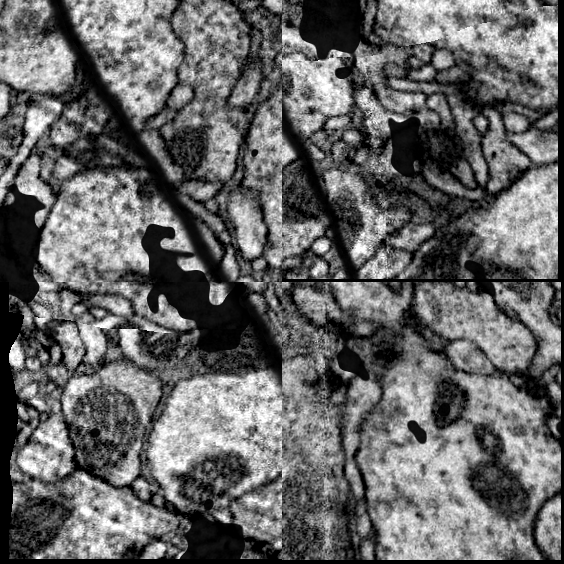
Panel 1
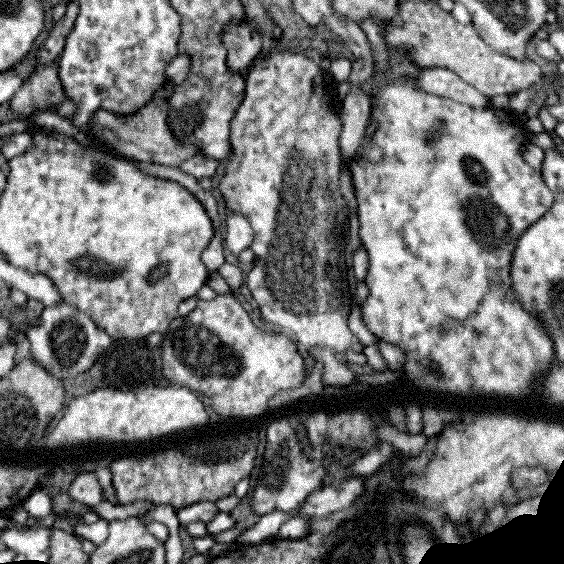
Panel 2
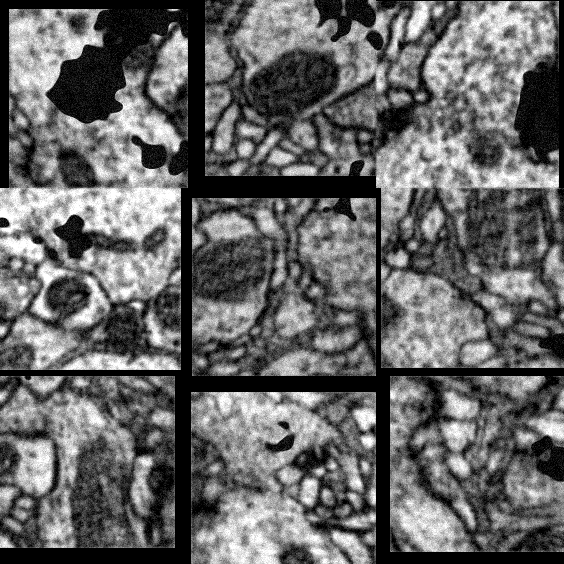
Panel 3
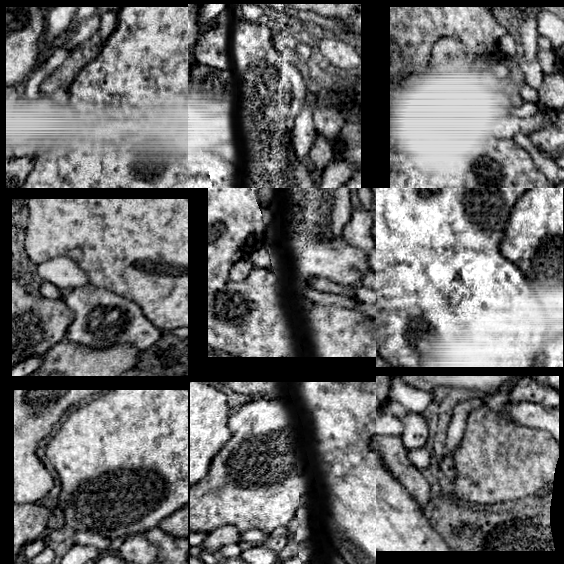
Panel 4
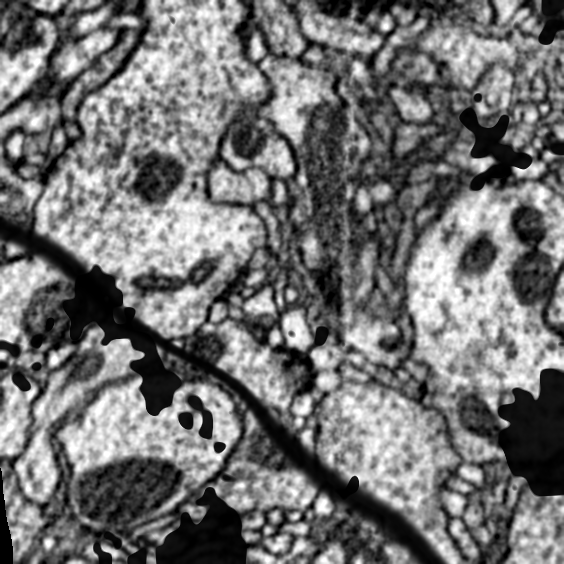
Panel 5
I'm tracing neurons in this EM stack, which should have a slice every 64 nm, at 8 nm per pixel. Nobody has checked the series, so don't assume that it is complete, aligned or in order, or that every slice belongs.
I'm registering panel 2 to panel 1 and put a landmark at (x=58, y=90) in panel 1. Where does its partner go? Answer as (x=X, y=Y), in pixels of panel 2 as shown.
(x=17, y=72)

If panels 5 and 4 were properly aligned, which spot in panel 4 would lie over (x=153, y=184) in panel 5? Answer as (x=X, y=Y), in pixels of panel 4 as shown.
(x=149, y=162)

